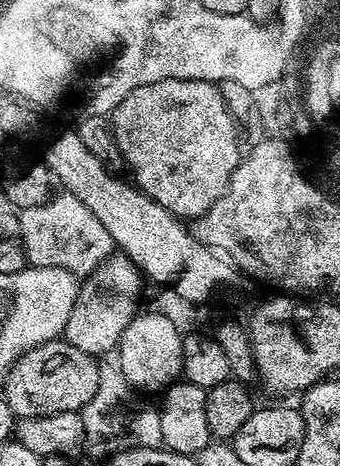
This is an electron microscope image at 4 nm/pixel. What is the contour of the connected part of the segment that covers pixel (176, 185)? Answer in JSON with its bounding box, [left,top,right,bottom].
[109,79,241,219]

